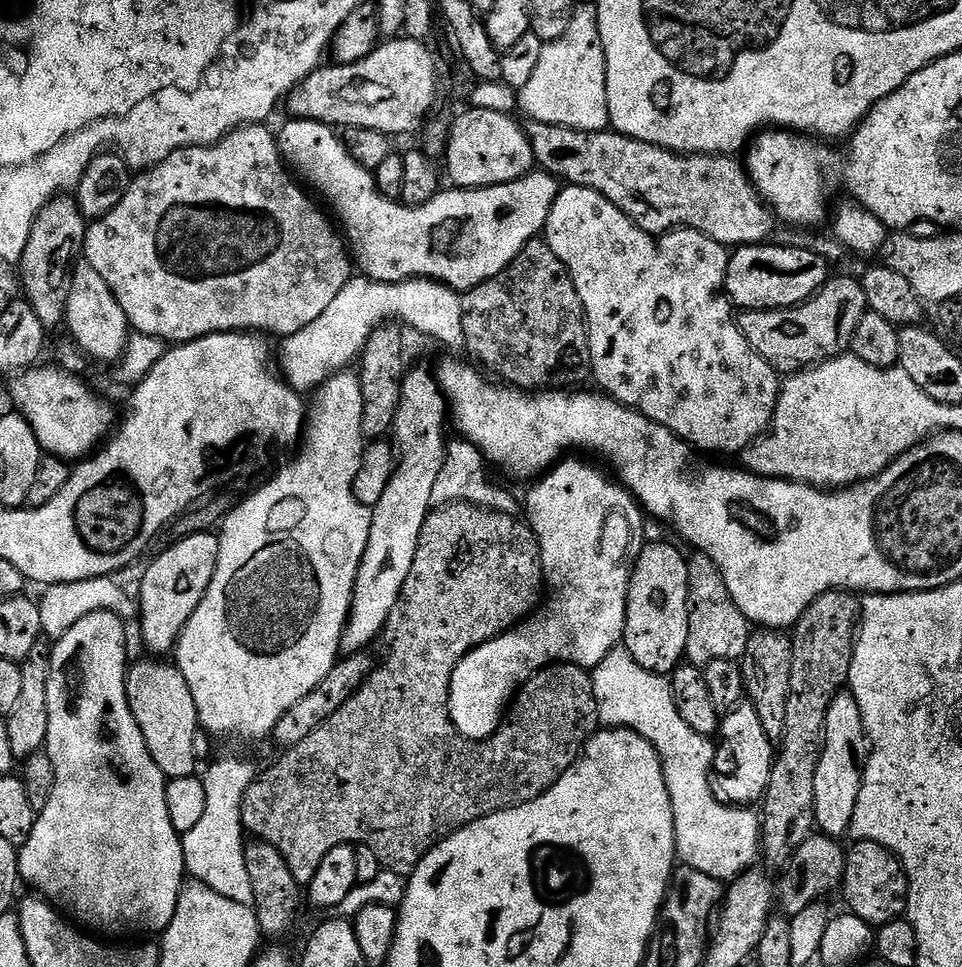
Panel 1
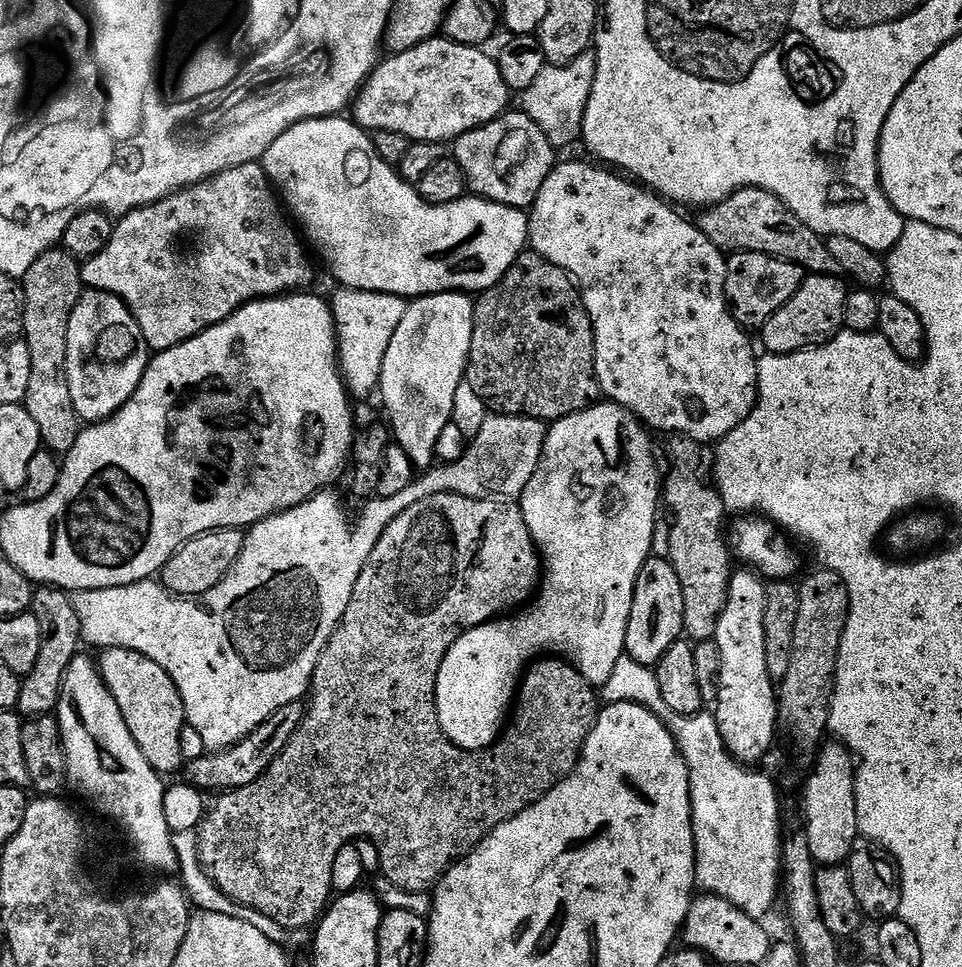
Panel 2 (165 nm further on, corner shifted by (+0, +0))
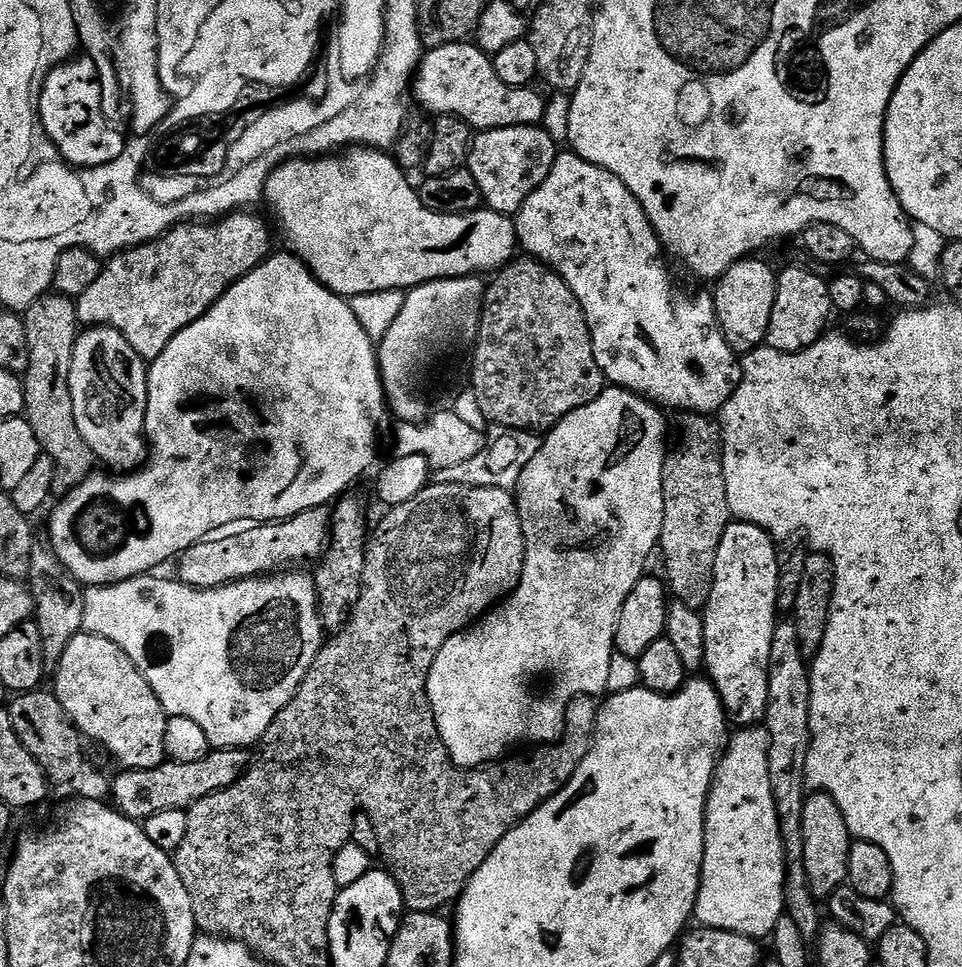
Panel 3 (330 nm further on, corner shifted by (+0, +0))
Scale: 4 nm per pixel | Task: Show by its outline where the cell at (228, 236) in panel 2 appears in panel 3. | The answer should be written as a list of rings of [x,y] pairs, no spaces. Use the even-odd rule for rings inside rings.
[[[233,210],[215,222],[185,222],[177,224],[177,226],[172,227],[148,244],[140,244],[135,248],[129,248],[128,251],[122,251],[112,256],[101,267],[98,278],[94,278],[94,282],[87,287],[81,296],[75,297],[77,321],[84,326],[99,326],[101,328],[118,330],[122,334],[122,338],[126,338],[126,342],[130,342],[130,346],[134,348],[144,361],[151,362],[157,360],[162,354],[162,350],[166,350],[168,343],[182,330],[186,330],[186,326],[190,326],[198,318],[205,316],[210,310],[210,306],[214,306],[214,302],[218,302],[218,298],[222,298],[222,294],[230,285],[240,280],[247,272],[257,268],[260,263],[268,259],[270,253],[273,251],[272,236],[268,233],[267,226],[258,217],[251,216],[250,213],[252,212],[248,210]]]

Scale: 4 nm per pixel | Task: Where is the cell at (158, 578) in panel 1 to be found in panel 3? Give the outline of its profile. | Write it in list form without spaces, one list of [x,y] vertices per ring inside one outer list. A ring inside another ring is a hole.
[[[327,507],[311,508],[288,520],[248,526],[219,538],[199,540],[178,558],[179,583],[192,590],[222,588],[238,580],[251,580],[254,576],[276,574],[303,565],[300,564],[303,560],[315,561],[326,547],[329,523],[330,512]]]

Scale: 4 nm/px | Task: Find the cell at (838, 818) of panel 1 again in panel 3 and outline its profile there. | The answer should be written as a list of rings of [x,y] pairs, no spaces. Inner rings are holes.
[[[812,792],[805,799],[802,810],[802,838],[804,839],[804,869],[812,895],[827,898],[834,890],[848,884],[848,863],[854,837],[848,832],[846,818],[834,802],[834,798],[822,792]]]

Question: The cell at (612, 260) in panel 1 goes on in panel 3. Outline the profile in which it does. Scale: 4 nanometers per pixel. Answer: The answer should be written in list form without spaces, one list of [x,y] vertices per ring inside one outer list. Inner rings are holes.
[[[571,150],[564,151],[557,155],[550,174],[546,174],[546,182],[542,182],[542,186],[538,186],[538,190],[534,190],[534,194],[530,194],[526,198],[526,202],[520,207],[520,211],[516,213],[514,223],[516,225],[517,245],[523,251],[525,248],[528,251],[525,253],[531,259],[539,260],[541,264],[546,264],[555,270],[566,282],[566,286],[570,286],[574,298],[578,298],[578,302],[586,314],[594,358],[609,385],[622,388],[625,392],[633,392],[635,396],[642,396],[644,399],[649,400],[651,404],[657,405],[664,410],[676,408],[675,410],[680,412],[719,413],[720,409],[724,407],[724,403],[734,394],[734,390],[740,382],[740,366],[737,353],[733,352],[732,348],[729,347],[720,330],[720,324],[716,320],[715,299],[709,293],[707,296],[704,292],[698,293],[697,296],[687,296],[686,293],[679,292],[676,289],[675,282],[672,281],[671,274],[668,273],[667,266],[664,265],[665,257],[662,255],[660,240],[656,237],[656,232],[650,226],[650,222],[640,204],[630,194],[630,190],[626,190],[624,183],[618,178],[614,178],[614,174],[586,162]]]

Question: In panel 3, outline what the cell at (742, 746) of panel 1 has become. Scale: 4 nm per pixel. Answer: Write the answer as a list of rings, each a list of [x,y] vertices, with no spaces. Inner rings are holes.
[[[743,522],[729,523],[727,530],[722,534],[718,542],[718,554],[714,558],[714,578],[712,579],[712,589],[708,605],[702,609],[704,618],[704,633],[706,634],[706,646],[704,647],[704,668],[706,669],[707,679],[712,681],[712,687],[715,688],[720,696],[720,702],[724,707],[724,715],[733,725],[740,728],[751,728],[753,726],[763,725],[766,706],[768,705],[768,694],[770,692],[770,642],[774,642],[774,630],[778,623],[778,611],[776,603],[778,602],[778,544],[772,535],[765,528],[759,528],[757,524],[746,524]]]

